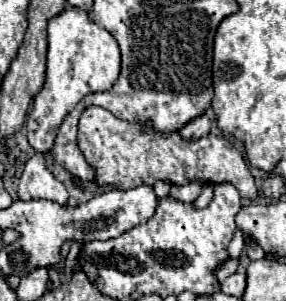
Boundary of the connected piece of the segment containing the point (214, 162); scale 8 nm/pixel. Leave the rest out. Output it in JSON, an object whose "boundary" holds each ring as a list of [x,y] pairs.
{"boundary":[[[90,106],[82,112],[80,118],[78,148],[84,154],[86,162],[94,168],[96,186],[114,186],[118,190],[130,190],[142,184],[152,186],[158,180],[178,186],[200,180],[204,184],[230,182],[238,188],[244,200],[254,200],[258,196],[254,178],[246,166],[244,156],[224,136],[208,134],[198,140],[184,140],[178,132],[156,132],[150,120],[128,122],[116,118],[104,108]]]}

